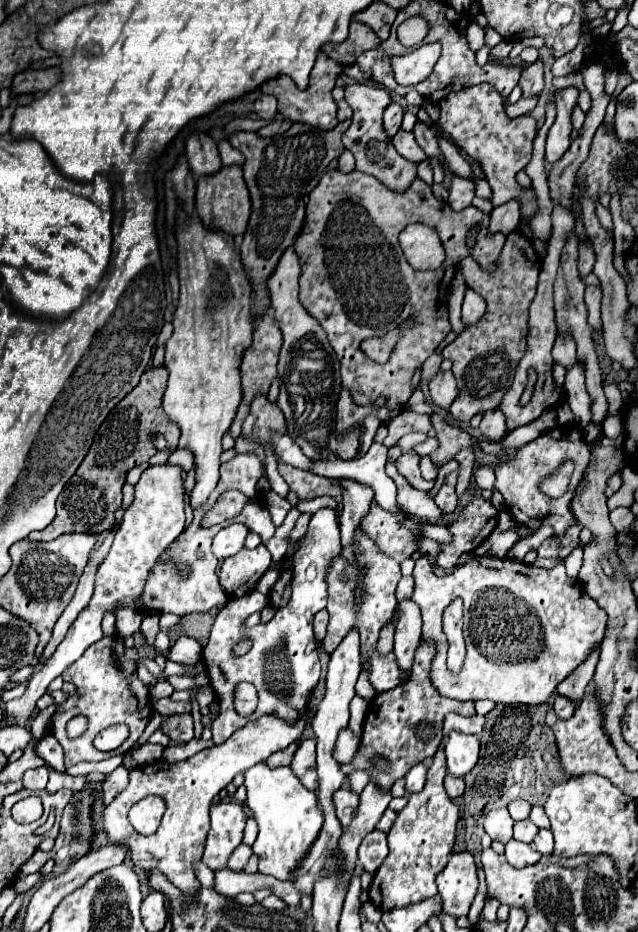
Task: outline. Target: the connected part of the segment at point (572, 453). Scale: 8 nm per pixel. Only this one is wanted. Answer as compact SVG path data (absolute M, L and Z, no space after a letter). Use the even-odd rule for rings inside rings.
M566 425L566 427L554 427L548 433L540 435L538 439L526 443L524 447L518 449L514 457L500 457L500 465L496 467L496 483L494 487L504 495L504 501L508 505L508 513L516 519L516 523L524 525L530 531L540 529L542 525L550 525L554 529L552 537L564 535L572 525L576 525L576 517L572 513L572 495L580 487L584 479L584 471L588 467L590 453L586 449L582 431L578 425ZM562 459L574 459L574 475L570 481L570 491L560 497L552 499L540 491L540 483L550 477L560 465Z

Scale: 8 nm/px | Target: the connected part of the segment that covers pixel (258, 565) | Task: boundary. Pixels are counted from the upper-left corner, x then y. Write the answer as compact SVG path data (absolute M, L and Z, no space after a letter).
M263 543L253 550L243 548L234 557L224 559L220 583L228 595L242 597L256 587L270 563L270 552Z

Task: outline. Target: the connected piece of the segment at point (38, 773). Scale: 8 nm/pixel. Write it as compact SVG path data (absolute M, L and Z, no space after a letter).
M38 767L38 769L28 769L22 775L22 785L26 789L44 789L48 783L48 767Z

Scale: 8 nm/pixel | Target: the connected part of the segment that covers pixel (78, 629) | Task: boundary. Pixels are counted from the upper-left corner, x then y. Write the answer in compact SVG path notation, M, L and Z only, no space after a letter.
M174 465L148 467L142 473L140 481L136 483L134 501L124 513L124 519L116 531L114 543L98 567L96 587L94 587L94 595L88 607L82 609L78 619L72 623L72 627L68 629L64 641L58 645L54 655L36 671L36 673L40 671L48 673L48 679L34 673L26 687L26 693L20 699L14 699L2 705L4 713L12 717L18 727L26 727L32 721L36 701L46 693L48 683L56 679L58 675L62 675L76 659L80 659L84 649L88 649L92 643L103 638L100 624L102 617L106 613L116 613L122 607L136 605L136 601L144 593L148 573L156 565L160 553L182 533L182 529L184 529L184 487L182 487L182 477L180 477L180 467L174 467Z

